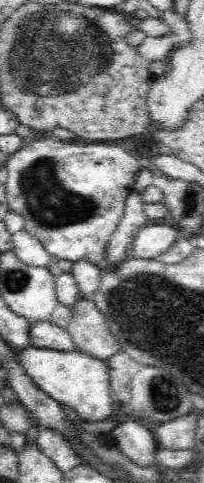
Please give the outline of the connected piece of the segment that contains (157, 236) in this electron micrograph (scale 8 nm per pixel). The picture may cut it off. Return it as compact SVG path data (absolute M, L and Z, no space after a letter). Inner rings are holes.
M164 225L145 226L135 235L131 247L131 257L138 259L158 259L167 252L178 239L179 230Z

